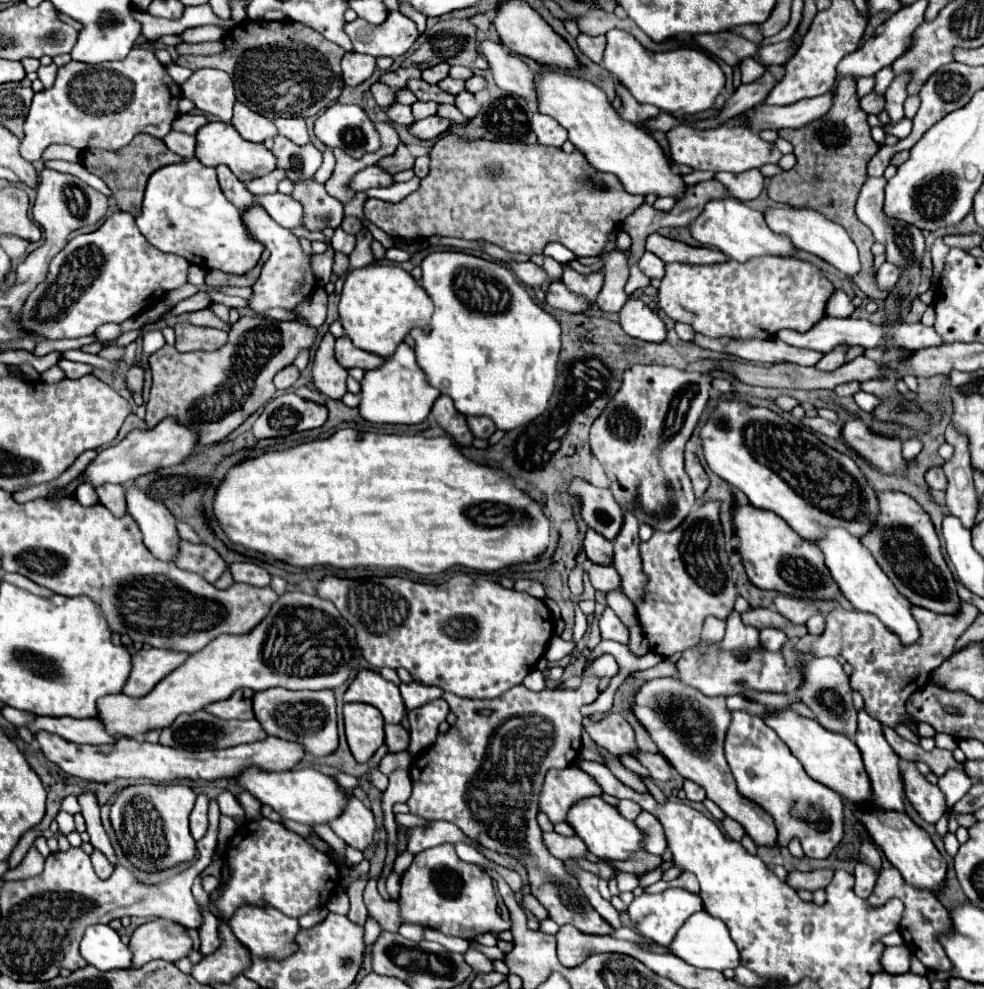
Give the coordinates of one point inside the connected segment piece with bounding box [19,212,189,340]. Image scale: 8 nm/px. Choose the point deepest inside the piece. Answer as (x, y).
(109, 275)

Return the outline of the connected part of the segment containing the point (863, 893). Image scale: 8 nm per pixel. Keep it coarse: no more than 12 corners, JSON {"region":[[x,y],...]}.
{"region":[[857,862],[855,894],[869,898],[879,870]]}

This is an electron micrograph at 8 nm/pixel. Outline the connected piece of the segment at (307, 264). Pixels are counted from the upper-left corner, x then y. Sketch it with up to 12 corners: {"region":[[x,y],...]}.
{"region":[[257,202],[241,218],[271,254],[247,300],[295,314],[317,286],[311,254]]}

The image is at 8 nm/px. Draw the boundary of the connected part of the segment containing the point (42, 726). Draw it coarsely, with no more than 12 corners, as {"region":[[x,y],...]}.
{"region":[[39,716],[29,730],[47,730],[75,744],[115,744],[99,718]]}

